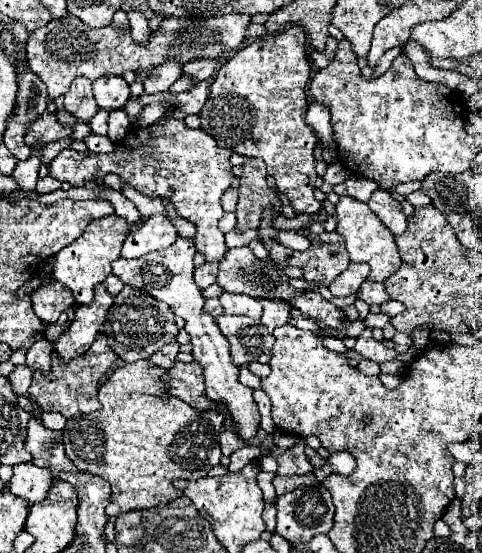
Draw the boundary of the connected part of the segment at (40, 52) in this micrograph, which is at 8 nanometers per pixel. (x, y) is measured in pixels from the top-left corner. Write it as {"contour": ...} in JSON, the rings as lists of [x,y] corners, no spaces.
{"contour":[[[76,16],[54,18],[46,26],[34,30],[26,42],[26,54],[30,68],[44,80],[48,86],[48,96],[56,98],[68,92],[72,80],[76,76],[86,76],[96,80],[100,76],[122,76],[132,70],[148,70],[164,64],[166,60],[174,60],[178,64],[186,64],[200,58],[222,58],[236,50],[244,42],[246,26],[250,24],[250,16],[216,16],[216,18],[176,18],[166,16],[158,30],[150,32],[144,44],[132,38],[130,28],[122,30],[112,24],[104,28],[90,28]]]}

